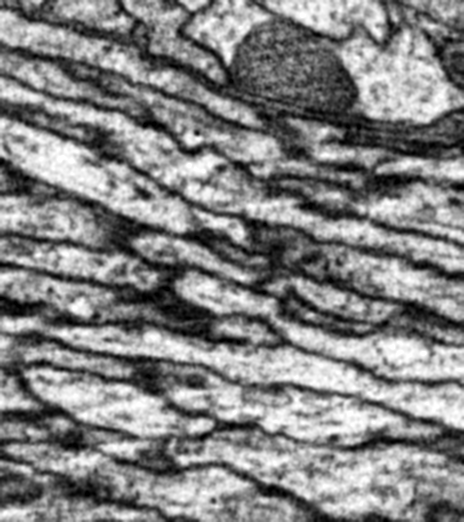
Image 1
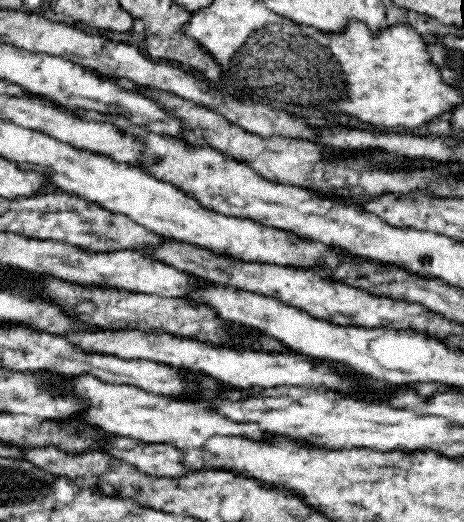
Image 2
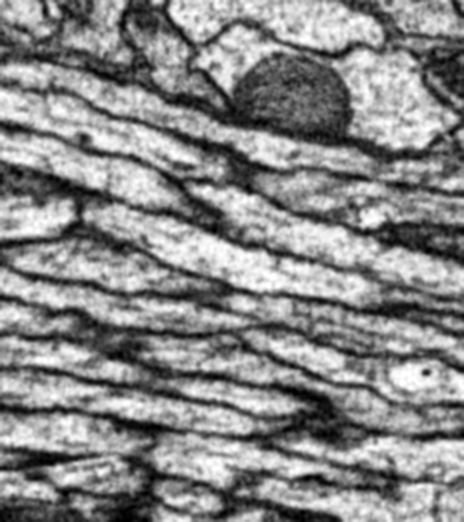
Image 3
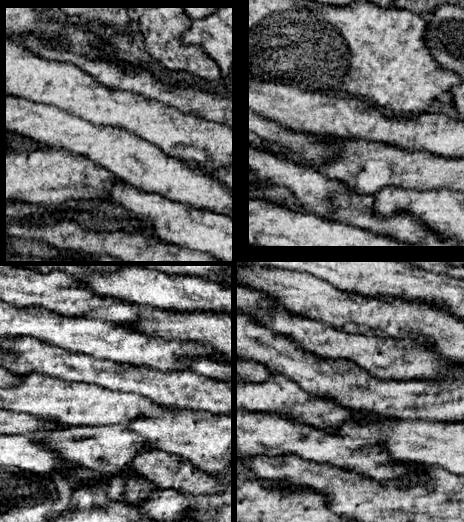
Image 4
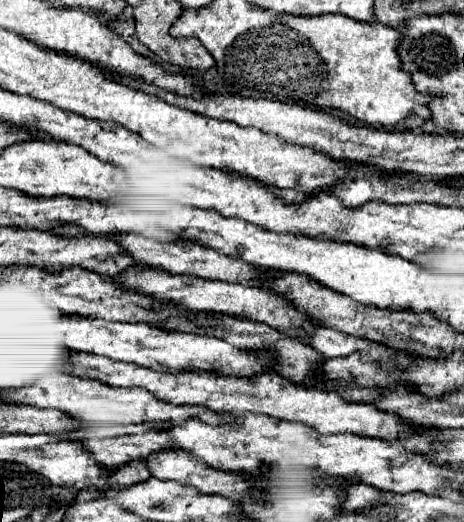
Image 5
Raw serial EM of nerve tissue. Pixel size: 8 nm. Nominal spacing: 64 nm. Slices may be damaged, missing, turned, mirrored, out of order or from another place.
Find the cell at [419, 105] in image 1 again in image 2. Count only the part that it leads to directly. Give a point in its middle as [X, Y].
[387, 78]

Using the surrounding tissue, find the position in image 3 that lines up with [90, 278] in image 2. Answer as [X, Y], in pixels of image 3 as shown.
[109, 316]

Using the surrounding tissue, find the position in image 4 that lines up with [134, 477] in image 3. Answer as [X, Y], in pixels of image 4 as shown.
[106, 445]

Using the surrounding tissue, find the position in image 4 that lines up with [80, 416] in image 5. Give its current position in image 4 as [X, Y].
[78, 421]

